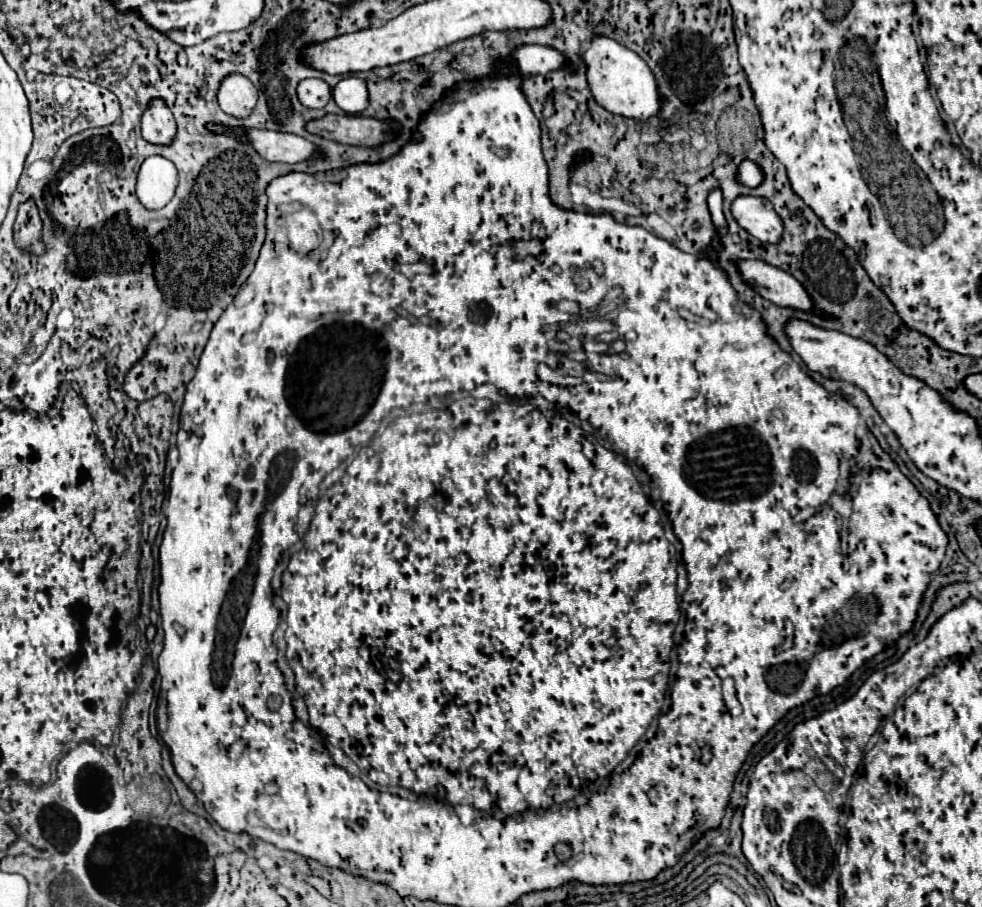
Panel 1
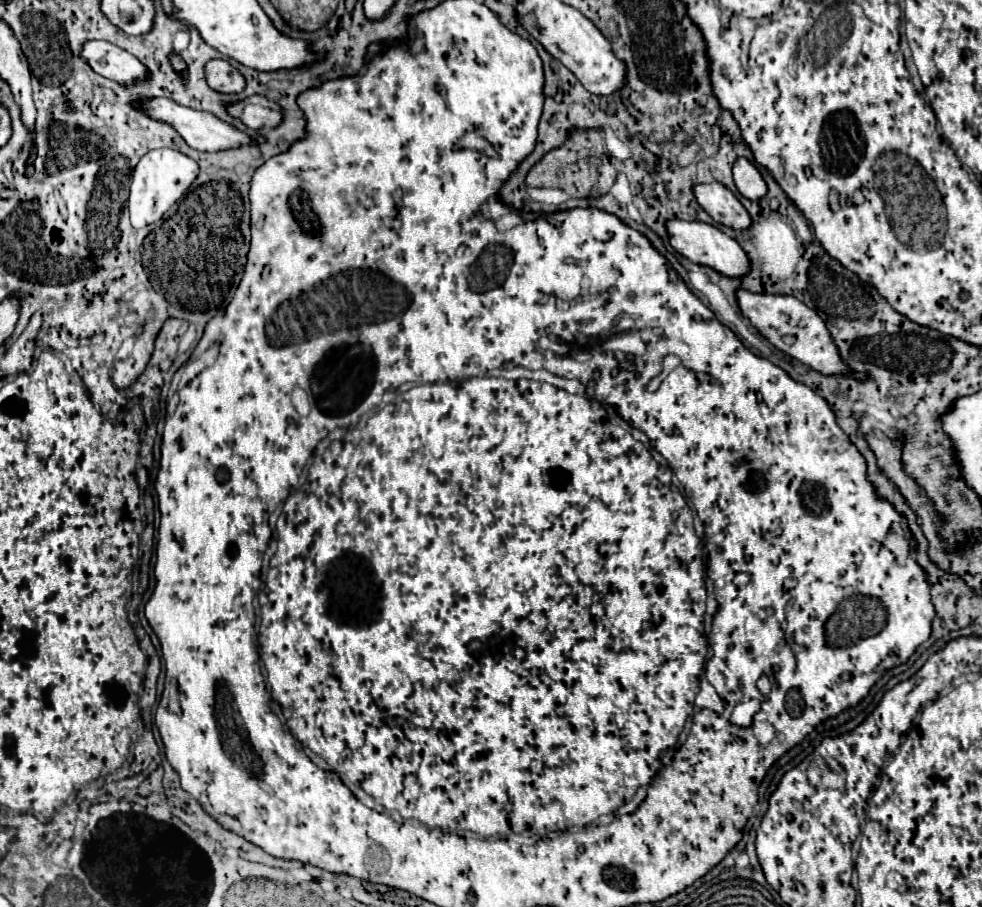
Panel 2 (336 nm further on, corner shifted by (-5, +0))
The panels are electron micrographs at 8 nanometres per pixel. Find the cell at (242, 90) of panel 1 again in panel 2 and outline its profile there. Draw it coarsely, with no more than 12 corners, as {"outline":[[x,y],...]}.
{"outline":[[228,60],[206,62],[208,86],[234,94],[244,90],[244,76]]}

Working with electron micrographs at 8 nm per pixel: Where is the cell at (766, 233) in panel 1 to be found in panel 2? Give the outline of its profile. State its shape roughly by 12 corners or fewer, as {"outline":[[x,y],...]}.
{"outline":[[720,182],[694,184],[702,210],[734,230],[750,216]]}

